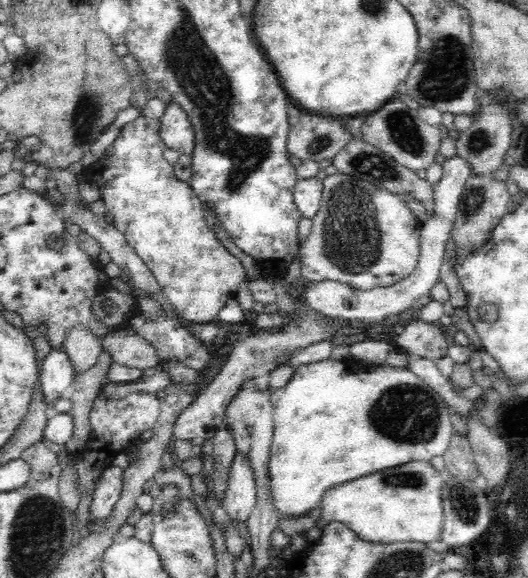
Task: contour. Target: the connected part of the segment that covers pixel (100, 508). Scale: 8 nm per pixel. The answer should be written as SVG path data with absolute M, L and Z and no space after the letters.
M113 463L103 471L102 479L97 483L98 487L94 491L89 507L91 516L99 517L106 513L113 513L113 507L121 497L123 475L124 470L121 467L115 467Z

